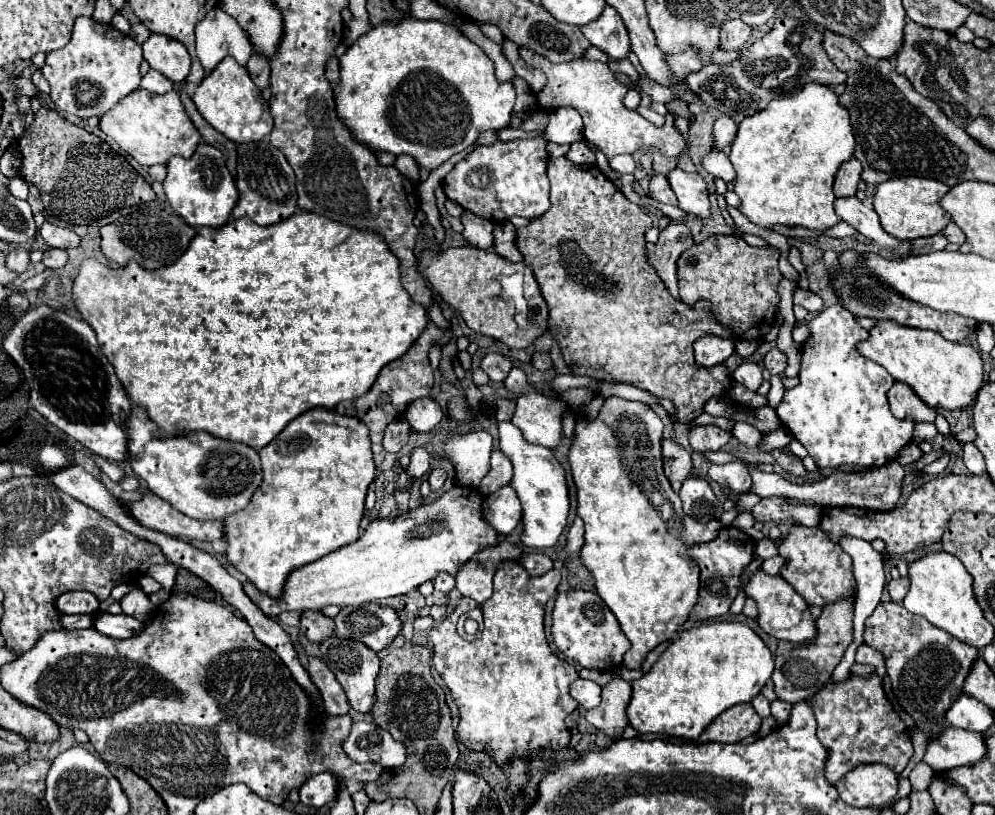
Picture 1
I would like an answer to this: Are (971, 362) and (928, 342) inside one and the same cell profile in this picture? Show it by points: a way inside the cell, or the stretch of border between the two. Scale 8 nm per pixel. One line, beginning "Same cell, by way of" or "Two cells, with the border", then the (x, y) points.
Same cell, by way of (947, 359)

